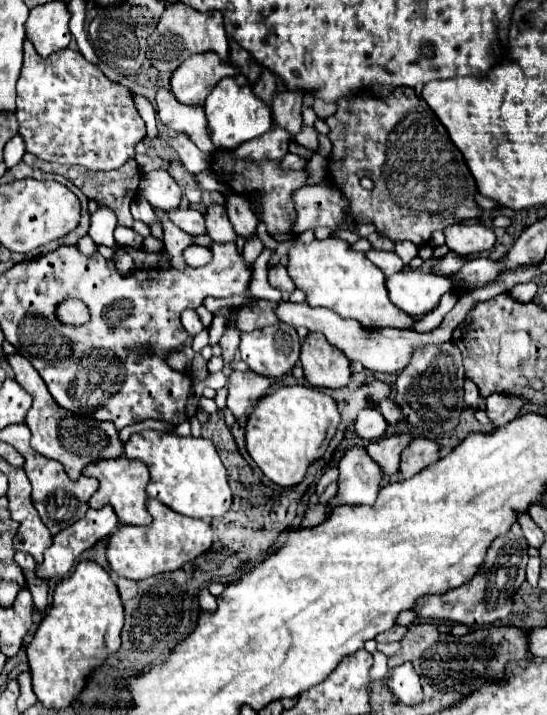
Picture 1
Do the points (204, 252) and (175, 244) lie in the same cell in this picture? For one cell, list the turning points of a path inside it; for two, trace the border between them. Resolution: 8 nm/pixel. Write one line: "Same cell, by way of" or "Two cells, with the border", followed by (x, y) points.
Two cells, with the border (187, 266), (187, 263), (184, 261), (182, 255), (182, 251), (184, 251), (184, 249), (187, 249), (191, 244)

